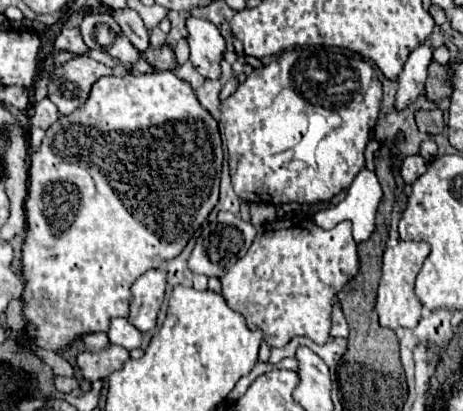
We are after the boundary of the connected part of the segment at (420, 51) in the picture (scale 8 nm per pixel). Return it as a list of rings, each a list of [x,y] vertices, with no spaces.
[[[419,45],[411,51],[405,69],[399,75],[399,89],[395,97],[395,107],[403,109],[413,99],[417,99],[423,93],[423,85],[427,79],[427,67],[433,59],[433,49],[429,45]]]

